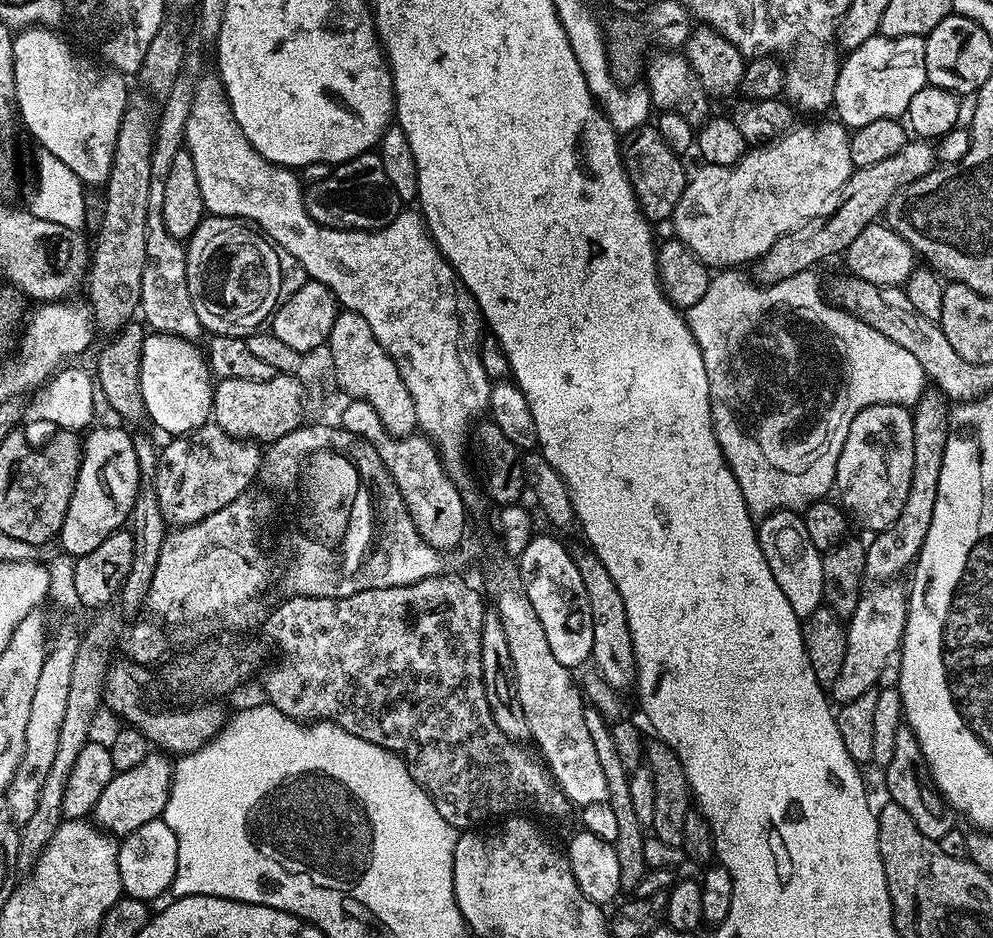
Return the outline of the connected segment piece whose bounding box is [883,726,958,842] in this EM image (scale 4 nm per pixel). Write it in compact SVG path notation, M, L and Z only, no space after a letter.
M902 726L898 730L897 740L894 742L894 758L883 769L884 784L888 787L891 803L902 806L910 818L914 818L914 826L926 834L926 838L940 841L946 834L950 834L952 828L957 827L958 816L950 810L940 788L934 782L932 769L929 768L922 752L922 746L912 729Z

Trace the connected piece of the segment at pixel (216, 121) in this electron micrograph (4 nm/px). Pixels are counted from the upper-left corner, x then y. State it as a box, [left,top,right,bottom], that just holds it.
[184,78,493,482]

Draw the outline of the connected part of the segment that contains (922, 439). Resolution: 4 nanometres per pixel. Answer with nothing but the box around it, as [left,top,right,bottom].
[865,386,950,586]

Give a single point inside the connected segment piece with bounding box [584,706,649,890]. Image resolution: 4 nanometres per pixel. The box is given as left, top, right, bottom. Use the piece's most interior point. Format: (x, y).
(632, 865)

